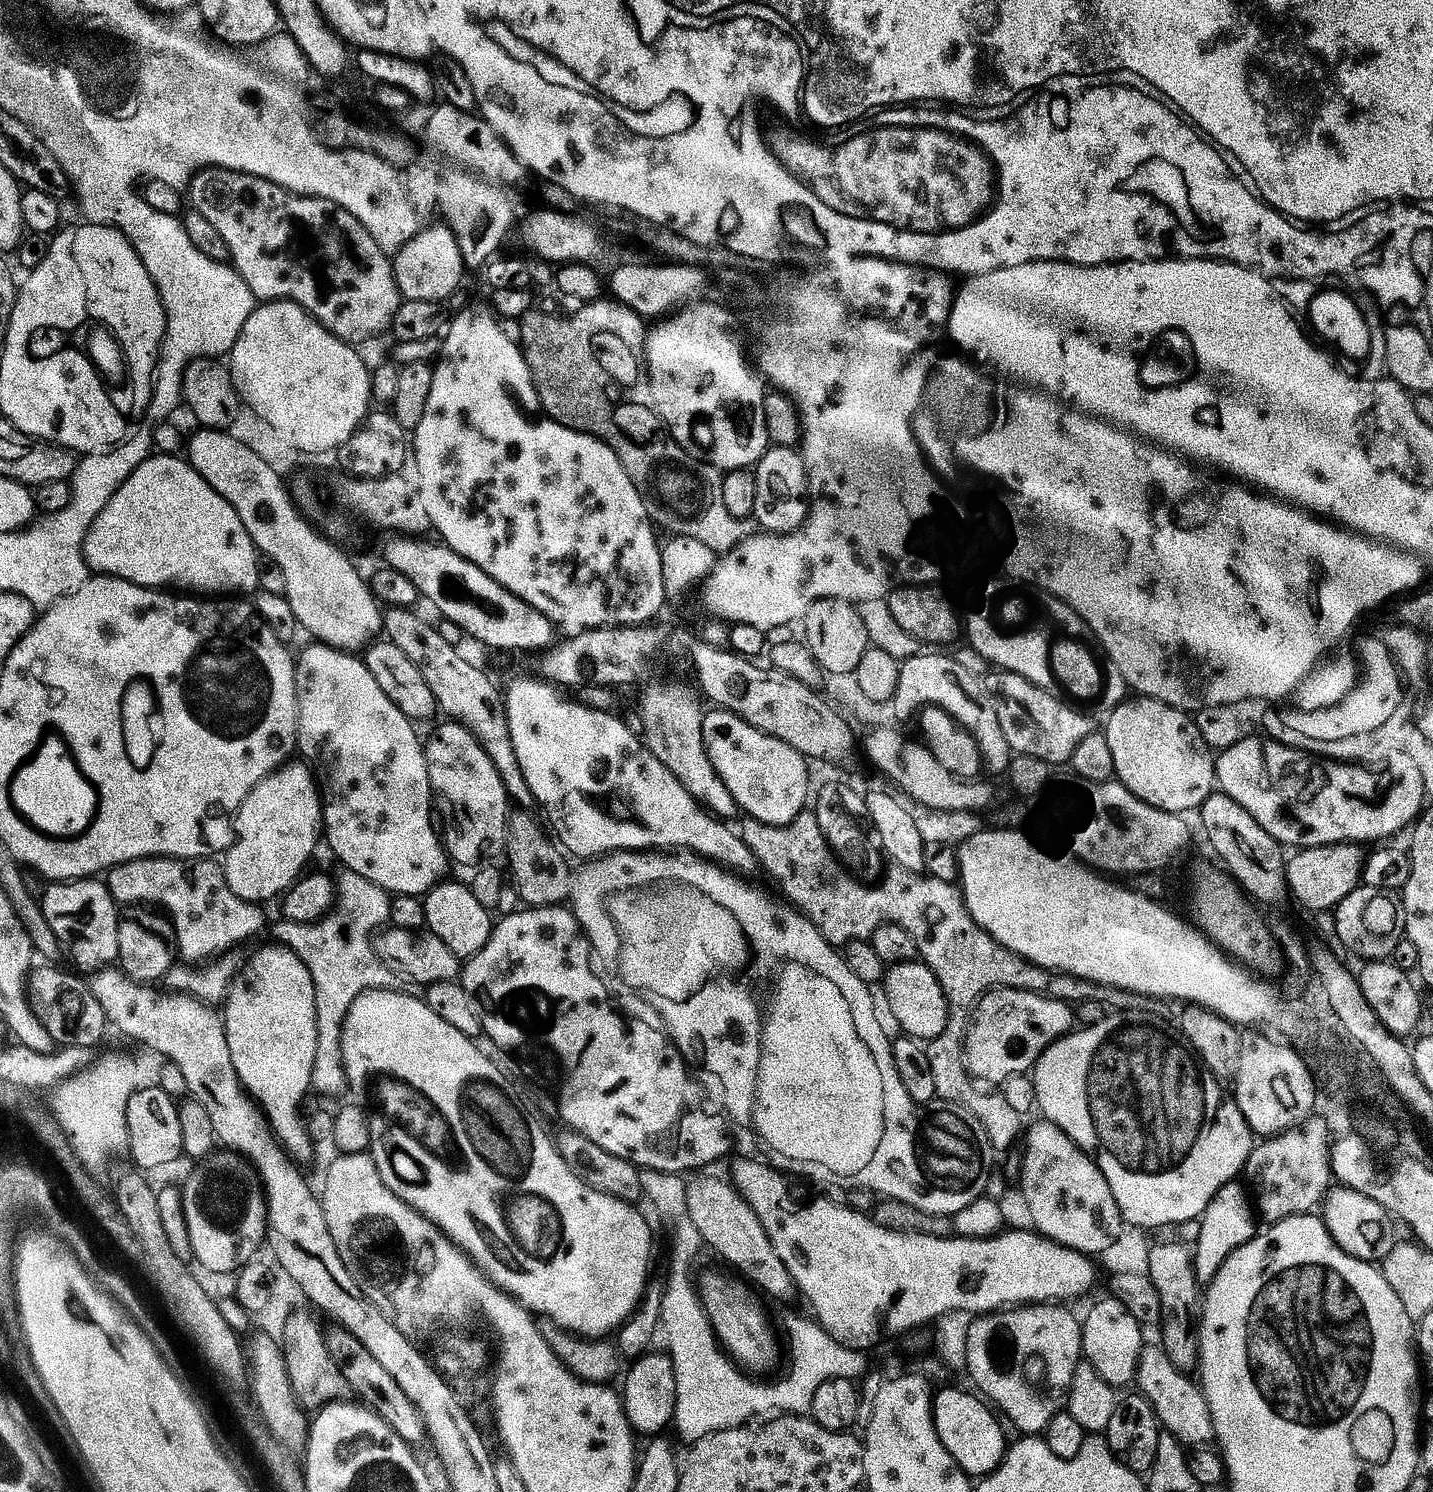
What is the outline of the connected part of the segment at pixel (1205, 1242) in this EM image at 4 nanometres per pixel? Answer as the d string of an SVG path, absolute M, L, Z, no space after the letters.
M1233 1182L1222 1186L1218 1194L1210 1202L1210 1206L1199 1219L1201 1236L1194 1243L1194 1269L1197 1281L1207 1286L1218 1274L1218 1270L1242 1246L1246 1246L1258 1234L1258 1212L1254 1207L1253 1197L1249 1189L1243 1188L1240 1182Z

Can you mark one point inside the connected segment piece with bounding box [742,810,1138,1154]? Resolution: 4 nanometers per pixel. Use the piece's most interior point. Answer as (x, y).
(969, 962)

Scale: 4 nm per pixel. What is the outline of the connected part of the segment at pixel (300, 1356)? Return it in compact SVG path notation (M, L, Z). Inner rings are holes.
M301 1305L289 1314L284 1324L282 1348L286 1357L287 1376L294 1396L303 1409L314 1412L322 1408L325 1403L349 1401L354 1393L350 1382L341 1373L341 1368L334 1362L329 1352L324 1330L321 1330L314 1318L315 1313L307 1305Z

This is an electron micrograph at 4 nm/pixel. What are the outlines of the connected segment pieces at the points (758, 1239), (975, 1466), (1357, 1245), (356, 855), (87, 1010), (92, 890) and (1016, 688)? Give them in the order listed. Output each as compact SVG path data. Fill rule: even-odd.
M702 1174L702 1176L693 1177L686 1185L685 1198L687 1200L687 1206L684 1209L685 1215L687 1219L692 1222L700 1234L702 1234L702 1238L705 1242L705 1245L711 1250L711 1248L720 1256L722 1256L732 1267L736 1268L742 1275L746 1276L752 1283L756 1284L764 1293L768 1294L772 1298L776 1298L778 1300L784 1300L786 1302L792 1302L799 1297L799 1292L796 1289L796 1285L793 1283L790 1278L789 1271L786 1270L785 1263L782 1262L780 1258L777 1257L776 1253L774 1253L774 1246L769 1240L769 1236L765 1232L765 1228L761 1224L761 1220L758 1218L756 1214L754 1214L753 1208L745 1202L745 1200L741 1197L739 1192L735 1190L733 1185L729 1181L722 1181L718 1178L712 1178L710 1176L704 1176L708 1174Z
M956 1388L939 1389L933 1397L933 1416L939 1440L969 1476L988 1475L1004 1460L1008 1441L993 1413L995 1411L981 1397Z
M1333 1187L1322 1203L1322 1219L1340 1249L1359 1260L1383 1262L1398 1247L1396 1217L1374 1202L1374 1198L1358 1194L1358 1190Z
M319 642L309 643L309 648L305 650L296 660L296 743L298 752L310 765L317 785L320 789L320 798L324 806L324 826L323 835L326 837L326 844L332 847L332 852L344 863L343 867L354 874L362 874L374 886L384 888L393 897L414 896L423 898L428 891L436 887L445 879L444 876L450 869L450 857L445 849L441 833L432 825L434 820L434 797L432 795L432 783L430 782L430 770L428 769L428 759L424 756L425 745L422 740L416 737L417 725L408 717L404 716L386 694L382 694L382 686L374 682L374 674L364 665L363 659L359 655L342 652L339 648L331 648L329 644Z
M56 968L33 971L26 991L40 1024L46 1026L46 1030L50 1030L57 1045L64 1047L65 1044L68 1048L92 1048L110 1032L110 1025L106 1011L99 1005L99 1000L91 992L89 985L84 980L80 981L79 975L76 976L67 976Z
M91 878L73 880L71 883L49 883L47 887L42 892L45 920L66 956L68 954L81 968L81 973L95 974L101 969L111 969L120 959L118 930L122 916L116 913L118 905L109 894L107 885Z
M1000 670L995 675L990 708L1013 753L1016 756L1033 756L1051 766L1067 765L1079 744L1094 732L1091 722L1082 713L1075 712L1072 709L1075 707L1063 695L1034 686L1034 682L1014 672Z

